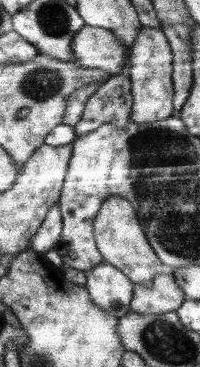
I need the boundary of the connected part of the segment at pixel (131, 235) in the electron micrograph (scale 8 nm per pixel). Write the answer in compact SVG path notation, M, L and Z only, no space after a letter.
M111 196L103 201L95 215L93 228L96 247L101 256L109 264L115 265L115 268L120 268L126 273L132 282L150 287L152 280L157 275L169 271L149 244L139 220L137 220L134 208L126 198Z

